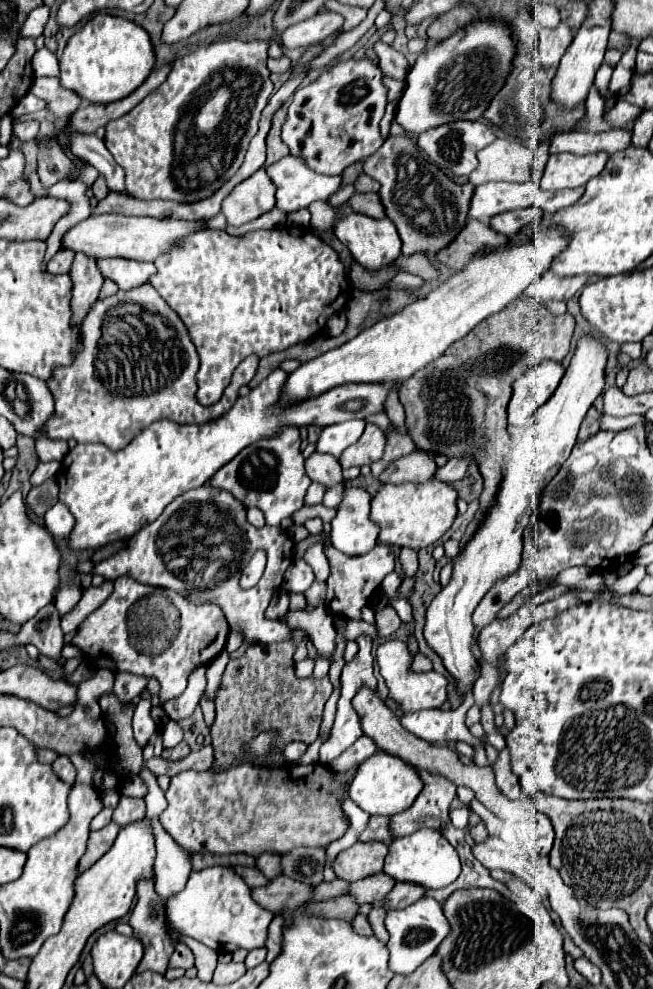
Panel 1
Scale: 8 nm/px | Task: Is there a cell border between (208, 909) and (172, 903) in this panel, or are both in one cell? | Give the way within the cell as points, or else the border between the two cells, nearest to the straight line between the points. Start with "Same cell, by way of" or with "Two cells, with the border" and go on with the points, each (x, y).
Same cell, by way of (190, 905)

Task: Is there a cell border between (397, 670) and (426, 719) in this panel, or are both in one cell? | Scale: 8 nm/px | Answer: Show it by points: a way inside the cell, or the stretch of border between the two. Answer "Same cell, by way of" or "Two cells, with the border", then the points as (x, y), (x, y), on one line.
Two cells, with the border (388, 695), (390, 699), (395, 699), (398, 702), (398, 705), (402, 707), (402, 711), (416, 712), (422, 709), (437, 709), (441, 707)

